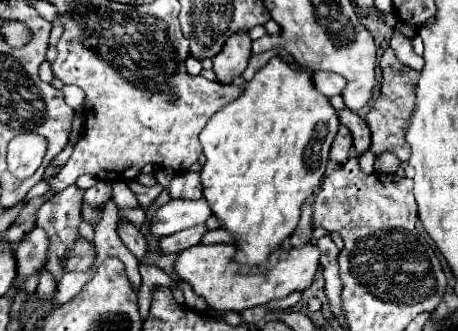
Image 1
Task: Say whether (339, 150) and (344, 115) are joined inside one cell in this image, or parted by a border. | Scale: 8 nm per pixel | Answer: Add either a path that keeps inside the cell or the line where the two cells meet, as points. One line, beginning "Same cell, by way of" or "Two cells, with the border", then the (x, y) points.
Two cells, with the border (340, 124), (343, 124), (351, 132), (353, 151)

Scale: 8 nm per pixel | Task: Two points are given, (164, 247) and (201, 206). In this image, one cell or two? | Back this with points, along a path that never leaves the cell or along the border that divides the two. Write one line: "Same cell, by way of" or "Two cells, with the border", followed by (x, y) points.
Two cells, with the border (161, 238), (183, 231), (183, 229), (190, 229), (195, 227), (195, 225), (205, 224)

